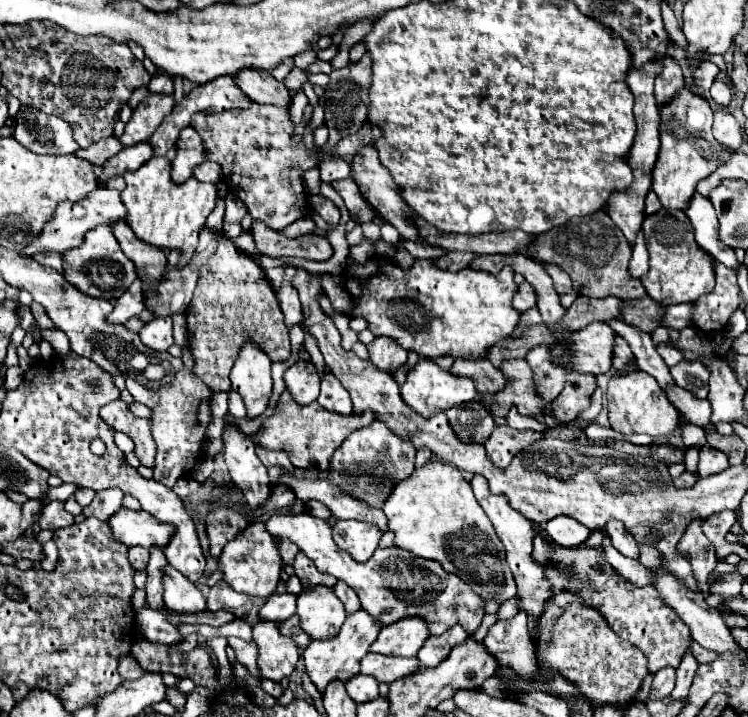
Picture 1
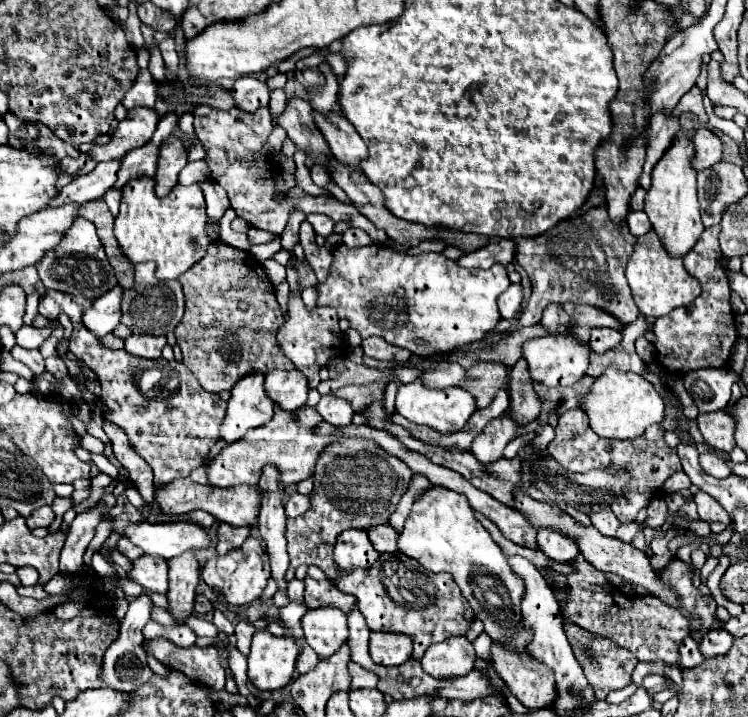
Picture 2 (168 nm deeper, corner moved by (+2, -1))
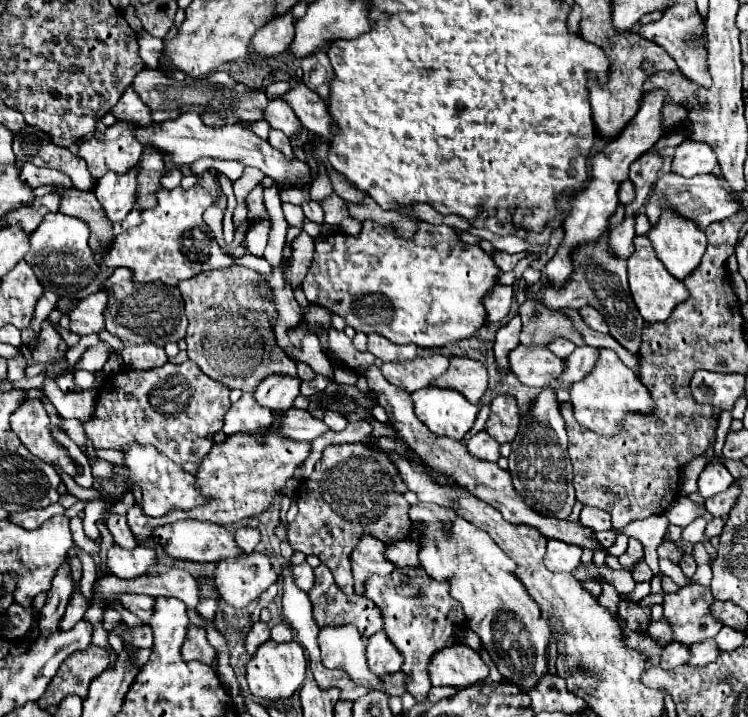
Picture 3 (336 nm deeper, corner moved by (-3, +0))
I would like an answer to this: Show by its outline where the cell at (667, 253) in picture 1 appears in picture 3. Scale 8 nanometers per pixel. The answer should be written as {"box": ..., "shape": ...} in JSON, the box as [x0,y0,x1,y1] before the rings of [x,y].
{"box":[629,235,689,323],"shape":[[[645,235],[635,237],[635,251],[629,257],[629,287],[631,287],[631,295],[633,295],[633,301],[635,301],[641,317],[649,323],[665,321],[671,315],[671,311],[675,309],[675,305],[689,299],[689,291],[685,289],[683,281],[677,281],[677,277],[673,277],[661,265],[651,241]]]}

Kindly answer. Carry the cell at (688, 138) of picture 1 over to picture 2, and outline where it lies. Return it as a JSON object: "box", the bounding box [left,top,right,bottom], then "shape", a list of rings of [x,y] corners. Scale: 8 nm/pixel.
{"box":[644,134,704,258],"shape":[[[678,134],[674,144],[654,166],[652,186],[644,198],[644,212],[650,218],[652,230],[658,234],[662,246],[672,258],[684,258],[704,232],[704,226],[700,222],[700,206],[696,202],[696,170],[690,166],[692,154],[692,142],[684,140],[684,136]]]}

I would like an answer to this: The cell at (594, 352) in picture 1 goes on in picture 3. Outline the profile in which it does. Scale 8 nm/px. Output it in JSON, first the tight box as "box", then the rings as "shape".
{"box":[509,345,565,389],"shape":[[[517,345],[509,353],[509,363],[523,385],[537,389],[551,385],[565,371],[565,359],[559,359],[543,345]]]}

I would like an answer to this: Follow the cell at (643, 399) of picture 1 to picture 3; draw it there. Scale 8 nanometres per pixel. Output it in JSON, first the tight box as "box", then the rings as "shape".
{"box":[571,349,653,437],"shape":[[[601,349],[601,357],[593,371],[571,387],[571,403],[575,419],[601,437],[615,437],[621,433],[621,423],[629,413],[653,413],[653,397],[649,389],[639,381],[639,377],[621,363],[621,359],[611,349]]]}

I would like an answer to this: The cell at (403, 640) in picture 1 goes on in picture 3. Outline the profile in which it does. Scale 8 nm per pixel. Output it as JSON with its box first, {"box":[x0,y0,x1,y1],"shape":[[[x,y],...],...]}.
{"box":[367,631,401,675],"shape":[[[383,631],[375,633],[367,641],[367,665],[375,675],[395,673],[401,669],[401,653],[397,653],[397,647]]]}

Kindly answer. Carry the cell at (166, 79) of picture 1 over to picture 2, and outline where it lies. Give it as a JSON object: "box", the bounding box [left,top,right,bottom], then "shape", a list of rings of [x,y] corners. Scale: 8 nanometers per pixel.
{"box":[122,70,158,110],"shape":[[[140,70],[140,74],[134,80],[132,88],[126,92],[126,96],[122,100],[122,106],[126,110],[154,108],[156,100],[158,100],[158,88],[156,88],[156,82],[154,82],[152,74],[148,70]]]}

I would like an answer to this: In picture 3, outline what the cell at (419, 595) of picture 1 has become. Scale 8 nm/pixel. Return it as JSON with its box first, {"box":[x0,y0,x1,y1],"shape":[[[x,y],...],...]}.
{"box":[363,567,465,701],"shape":[[[395,567],[395,571],[387,577],[369,577],[369,581],[365,581],[363,595],[381,609],[383,629],[405,659],[401,671],[409,677],[407,691],[423,701],[431,689],[427,677],[427,663],[431,655],[457,643],[457,633],[465,627],[465,613],[461,605],[449,597],[449,581],[433,581],[433,577],[429,577],[421,567],[415,567],[413,571]]]}

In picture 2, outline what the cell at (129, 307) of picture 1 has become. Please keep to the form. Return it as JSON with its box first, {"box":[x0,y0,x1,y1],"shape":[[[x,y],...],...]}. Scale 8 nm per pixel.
{"box":[82,286,122,338],"shape":[[[116,286],[92,300],[92,306],[82,312],[82,324],[98,338],[104,338],[120,324],[122,288]]]}

